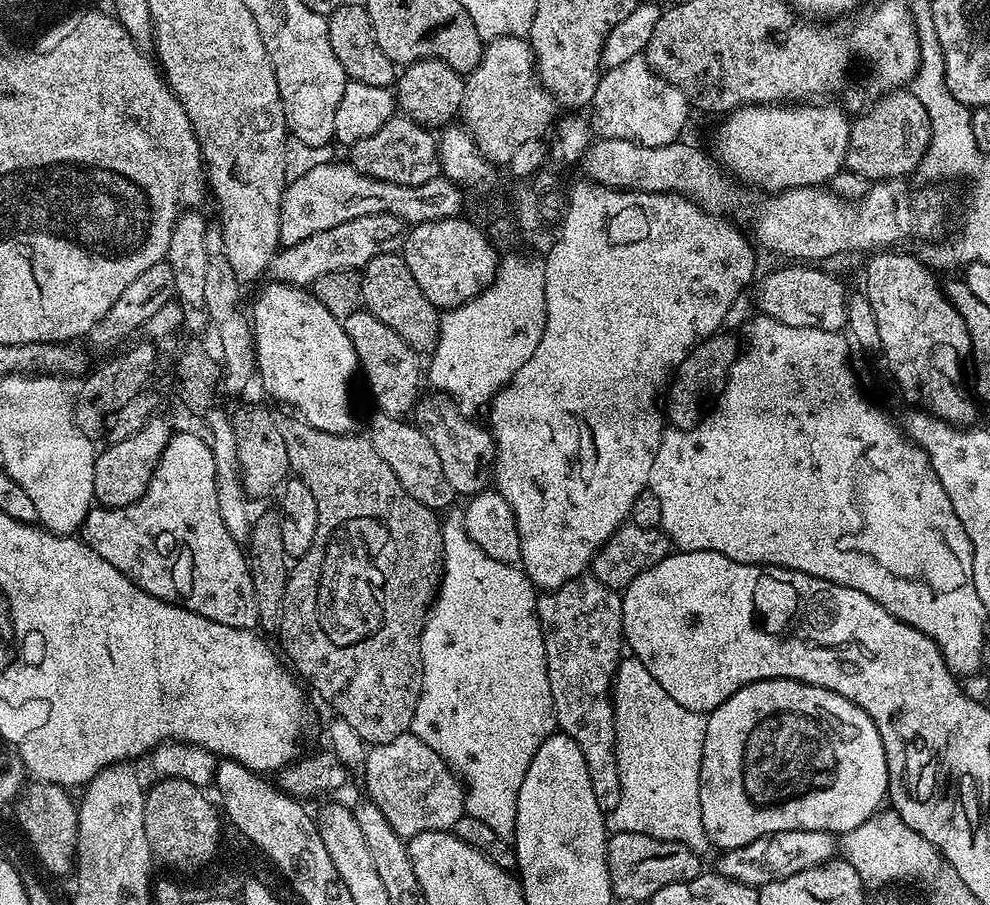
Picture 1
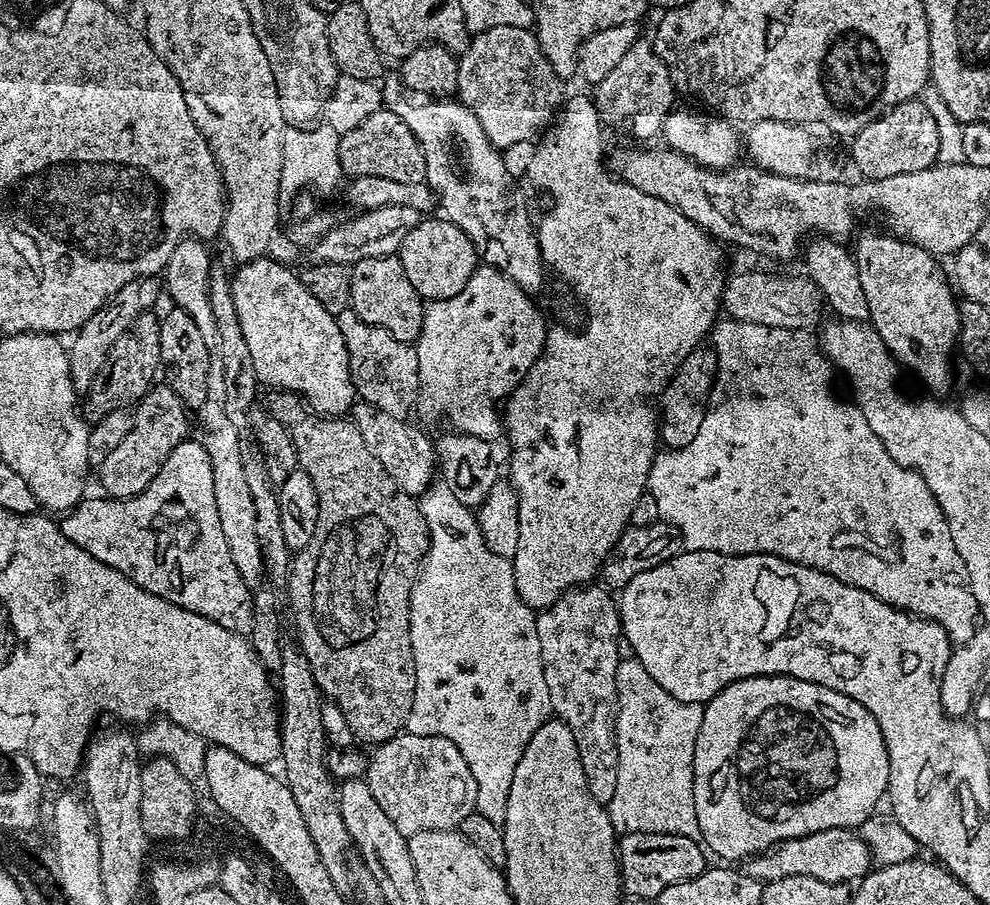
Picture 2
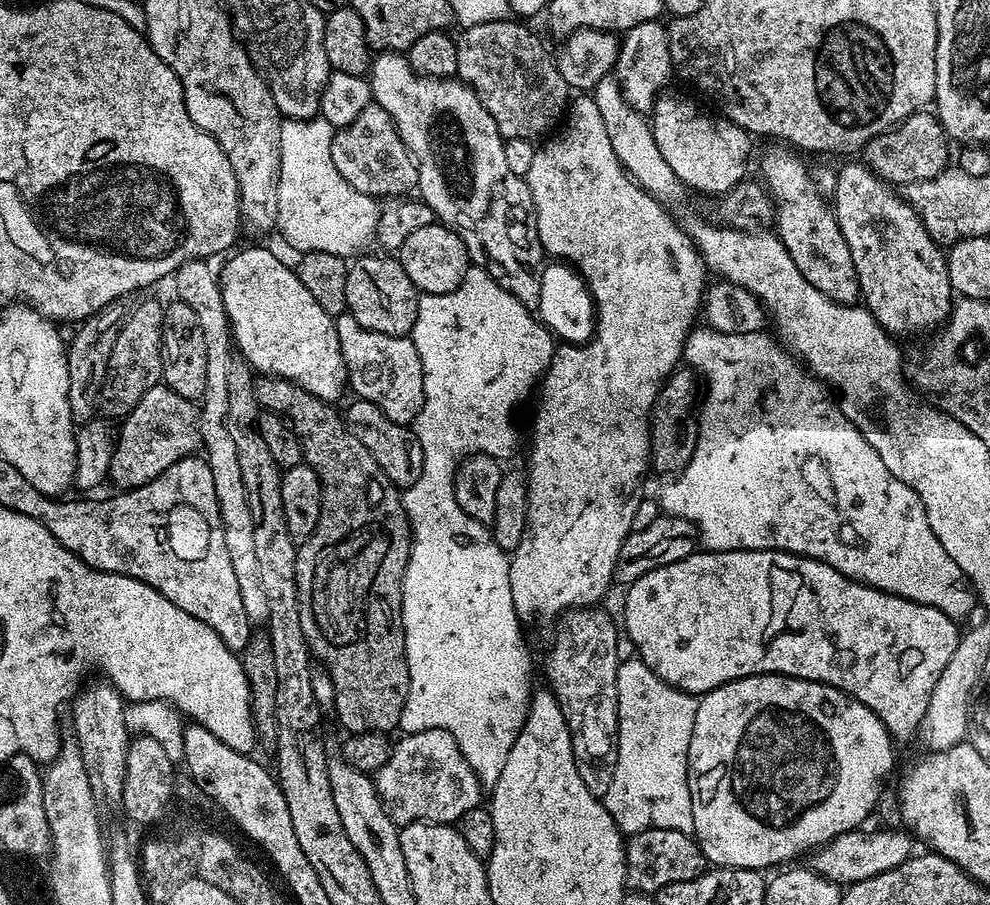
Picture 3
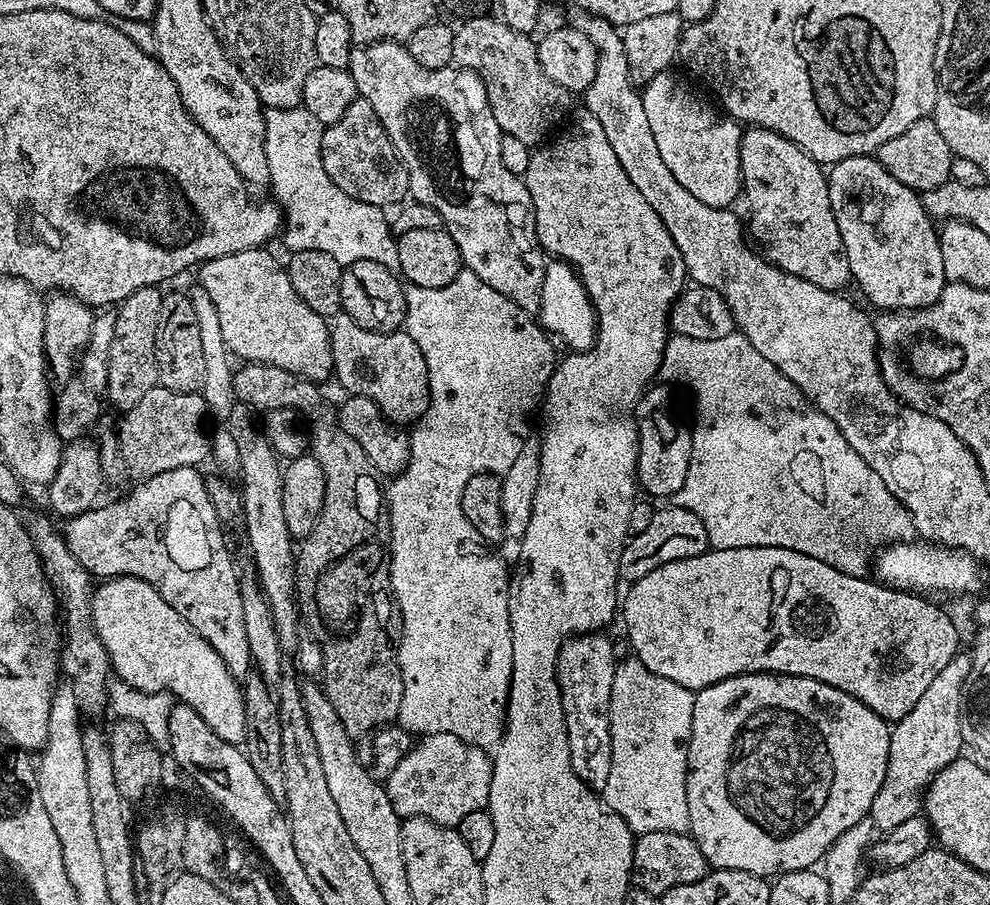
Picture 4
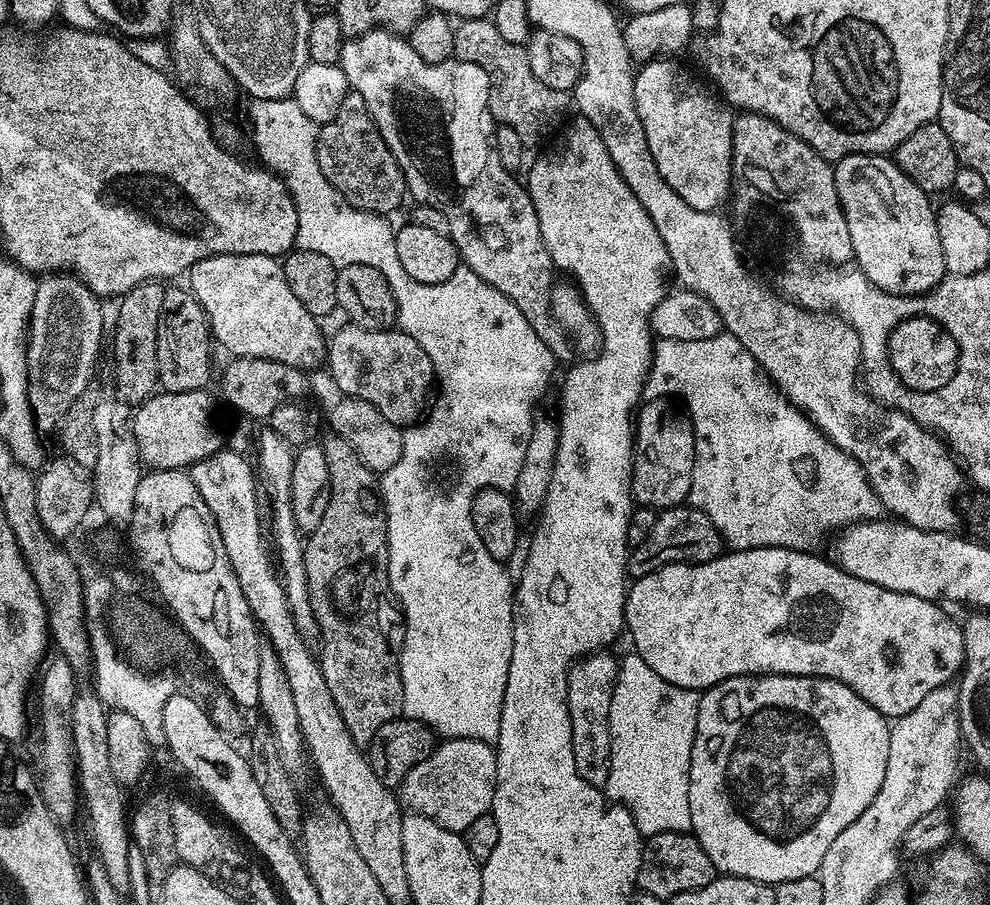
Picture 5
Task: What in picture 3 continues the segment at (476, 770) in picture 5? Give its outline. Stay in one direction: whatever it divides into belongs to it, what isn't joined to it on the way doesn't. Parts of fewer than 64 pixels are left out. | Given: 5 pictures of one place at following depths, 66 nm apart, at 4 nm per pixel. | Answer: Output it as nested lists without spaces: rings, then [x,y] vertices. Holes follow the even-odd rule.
[[[426,730],[425,732],[409,732],[401,735],[401,740],[395,741],[394,747],[388,753],[388,760],[374,773],[376,789],[380,795],[380,800],[384,803],[384,808],[390,814],[390,818],[398,826],[405,824],[446,824],[455,825],[456,821],[462,818],[462,814],[466,814],[466,810],[474,810],[481,803],[480,792],[482,793],[482,785],[480,779],[474,774],[474,770],[466,762],[466,758],[462,754],[462,750],[458,746],[458,742],[454,742],[454,738],[446,730]]]

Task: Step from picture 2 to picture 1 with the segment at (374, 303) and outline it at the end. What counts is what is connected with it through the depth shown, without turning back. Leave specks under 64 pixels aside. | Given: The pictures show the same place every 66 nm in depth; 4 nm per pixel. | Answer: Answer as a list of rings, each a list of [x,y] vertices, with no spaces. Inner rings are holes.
[[[391,252],[374,258],[364,265],[359,273],[360,303],[363,311],[369,312],[378,322],[386,322],[402,342],[406,342],[418,354],[431,353],[440,337],[441,313],[422,294],[418,282],[414,282],[414,274],[410,274],[410,266],[406,266],[403,255]]]

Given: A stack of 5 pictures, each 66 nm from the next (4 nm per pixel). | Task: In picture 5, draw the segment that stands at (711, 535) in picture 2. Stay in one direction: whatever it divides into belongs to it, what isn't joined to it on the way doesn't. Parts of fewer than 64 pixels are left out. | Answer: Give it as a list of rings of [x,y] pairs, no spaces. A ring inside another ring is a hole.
[[[721,334],[702,341],[672,341],[657,339],[652,350],[652,368],[648,371],[647,391],[652,394],[668,394],[677,392],[688,403],[687,415],[690,417],[690,427],[694,438],[694,474],[690,482],[690,494],[687,503],[691,507],[702,510],[710,522],[720,532],[725,545],[729,549],[742,548],[794,548],[797,550],[815,549],[815,544],[823,538],[824,532],[829,534],[847,527],[849,524],[861,524],[864,520],[878,520],[882,516],[880,495],[872,489],[872,483],[864,473],[862,465],[850,455],[834,444],[828,443],[821,436],[816,425],[772,383],[767,372],[760,367],[755,358],[748,353],[746,346],[738,342],[738,338]]]

